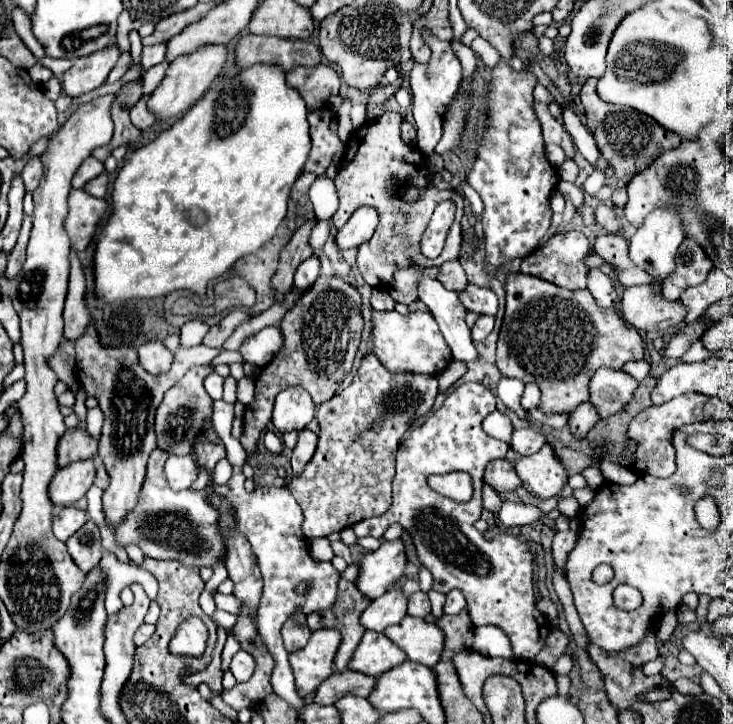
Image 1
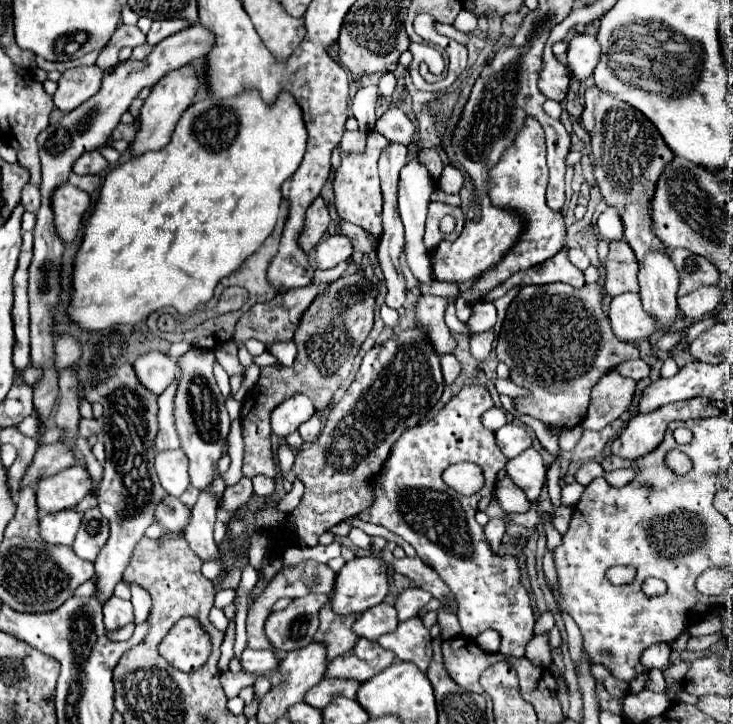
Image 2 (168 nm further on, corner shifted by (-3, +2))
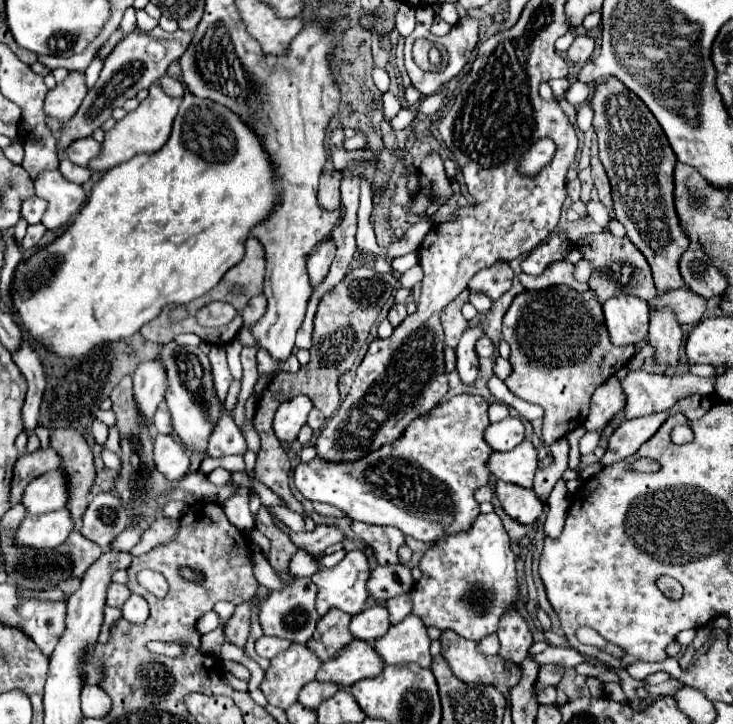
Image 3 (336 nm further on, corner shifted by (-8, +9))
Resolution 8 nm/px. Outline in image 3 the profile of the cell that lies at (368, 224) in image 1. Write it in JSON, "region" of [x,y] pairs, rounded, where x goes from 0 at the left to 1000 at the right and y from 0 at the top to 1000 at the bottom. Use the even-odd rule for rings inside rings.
{"region":[[[442,330],[437,336],[437,341],[420,355],[420,380],[423,380],[423,388],[426,394],[431,396],[447,377],[453,360],[456,360],[456,352],[458,352],[458,336],[456,330]]]}

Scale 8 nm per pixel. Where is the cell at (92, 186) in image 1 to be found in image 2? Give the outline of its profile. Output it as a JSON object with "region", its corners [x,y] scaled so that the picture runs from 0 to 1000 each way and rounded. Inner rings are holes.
{"region":[[[97,240],[94,243],[94,254],[105,257],[108,262],[127,268],[135,257],[138,257],[138,246],[135,243],[108,243],[108,240]]]}

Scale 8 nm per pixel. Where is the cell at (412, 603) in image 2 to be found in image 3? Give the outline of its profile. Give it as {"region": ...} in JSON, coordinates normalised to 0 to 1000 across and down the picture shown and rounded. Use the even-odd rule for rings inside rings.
{"region":[[[551,819],[551,822],[543,822],[543,825],[532,827],[529,836],[527,836],[527,841],[532,844],[532,858],[535,858],[535,860],[543,860],[543,858],[548,858],[554,849],[562,847],[562,830],[557,827],[557,819]]]}

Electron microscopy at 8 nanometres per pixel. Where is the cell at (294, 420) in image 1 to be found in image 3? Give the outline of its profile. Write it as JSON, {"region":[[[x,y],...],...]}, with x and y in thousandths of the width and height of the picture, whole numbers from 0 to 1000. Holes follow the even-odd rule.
{"region":[[[407,546],[387,554],[374,576],[374,595],[385,612],[398,612],[407,604],[409,590],[417,584],[420,570],[428,565],[426,551]]]}

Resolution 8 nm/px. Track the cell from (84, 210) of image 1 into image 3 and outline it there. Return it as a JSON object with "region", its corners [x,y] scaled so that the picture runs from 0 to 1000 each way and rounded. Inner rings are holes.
{"region":[[[60,236],[46,250],[49,269],[65,278],[63,297],[57,300],[57,311],[65,316],[79,316],[95,305],[98,297],[109,291],[117,278],[117,267],[112,256],[95,253],[82,242],[82,236]]]}

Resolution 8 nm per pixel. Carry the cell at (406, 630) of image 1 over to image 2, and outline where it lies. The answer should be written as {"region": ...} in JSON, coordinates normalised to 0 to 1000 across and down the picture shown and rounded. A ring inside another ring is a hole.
{"region":[[[572,851],[547,859],[542,870],[523,876],[523,881],[517,881],[514,887],[523,895],[533,898],[542,912],[563,914],[574,928],[583,928],[583,920],[588,914],[588,878]]]}

